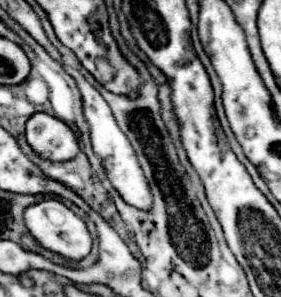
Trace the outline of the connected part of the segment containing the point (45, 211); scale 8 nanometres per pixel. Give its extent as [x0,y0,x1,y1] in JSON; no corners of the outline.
[23,199,91,261]

